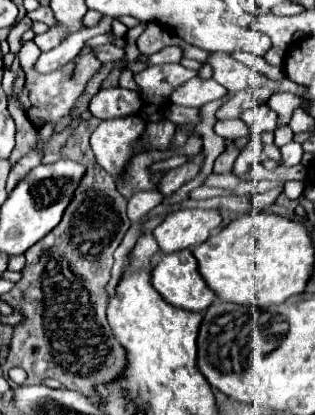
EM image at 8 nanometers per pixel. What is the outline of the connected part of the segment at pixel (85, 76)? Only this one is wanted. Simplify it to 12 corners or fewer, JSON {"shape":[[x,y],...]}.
{"shape":[[32,40],[18,52],[16,96],[32,124],[62,132],[88,80],[102,68],[90,52],[56,72],[34,70]]}

